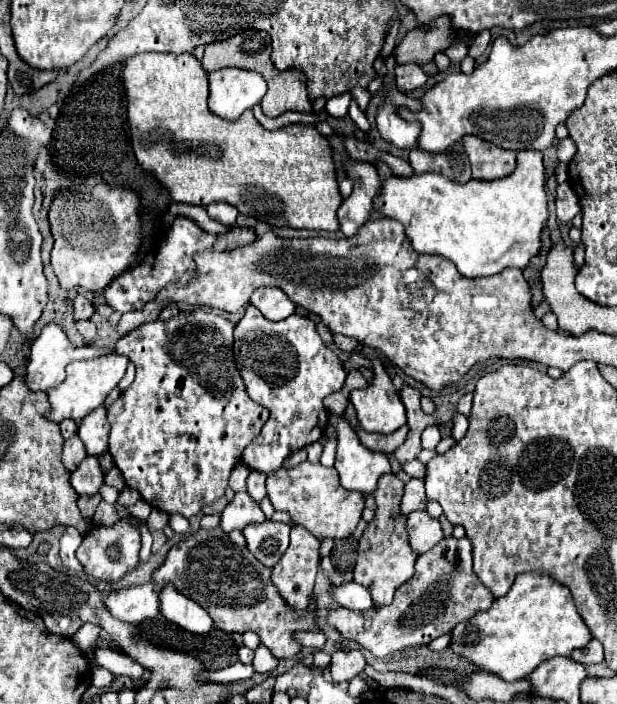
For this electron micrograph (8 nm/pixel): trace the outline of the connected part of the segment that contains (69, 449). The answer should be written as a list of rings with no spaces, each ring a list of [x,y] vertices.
[[[74,434],[72,438],[68,438],[68,440],[64,442],[62,462],[64,462],[64,466],[66,466],[70,472],[76,470],[76,466],[84,460],[84,456],[86,456],[86,450],[84,450],[84,444],[82,444],[82,440],[78,438],[78,434]]]

